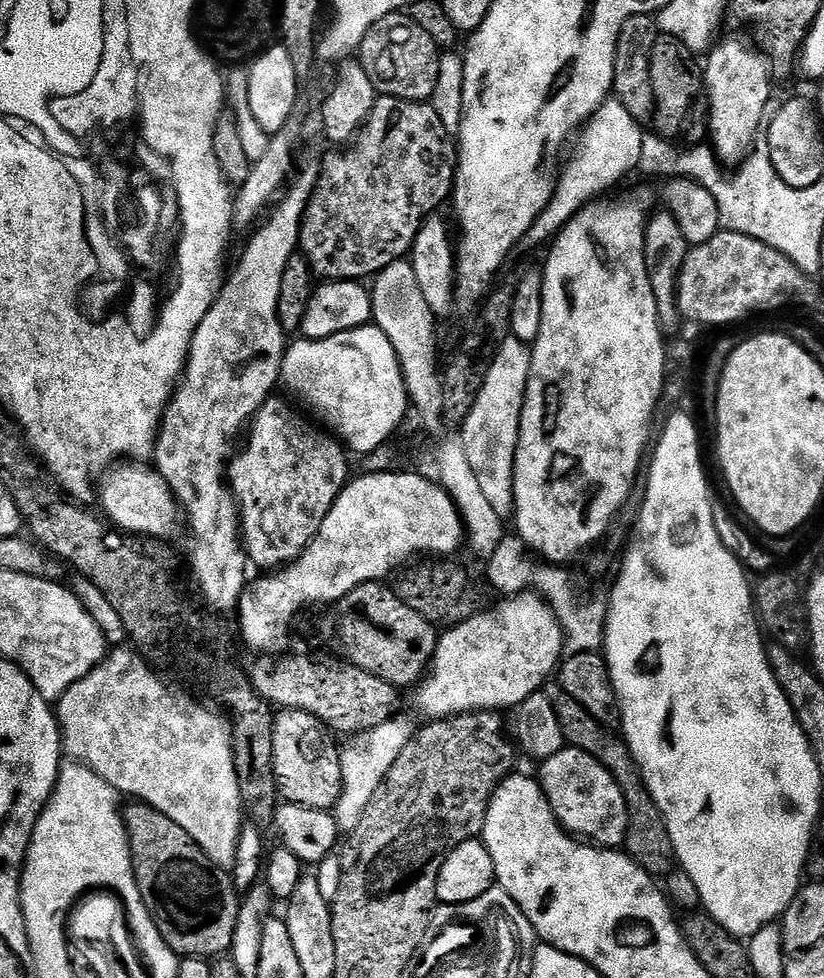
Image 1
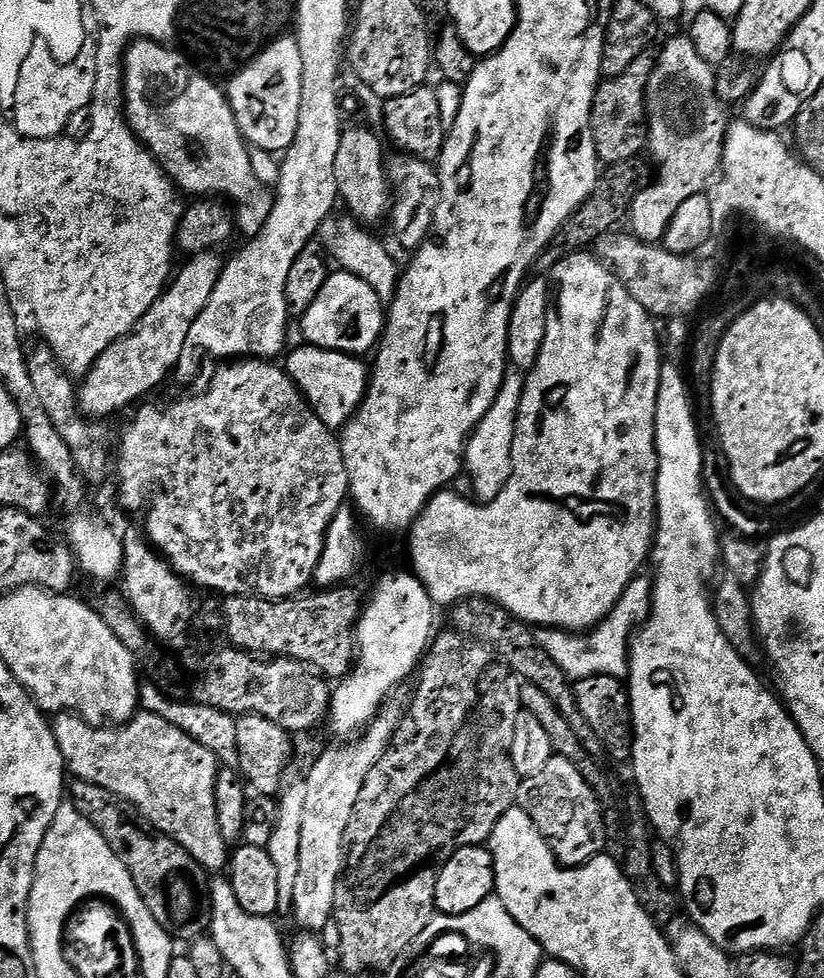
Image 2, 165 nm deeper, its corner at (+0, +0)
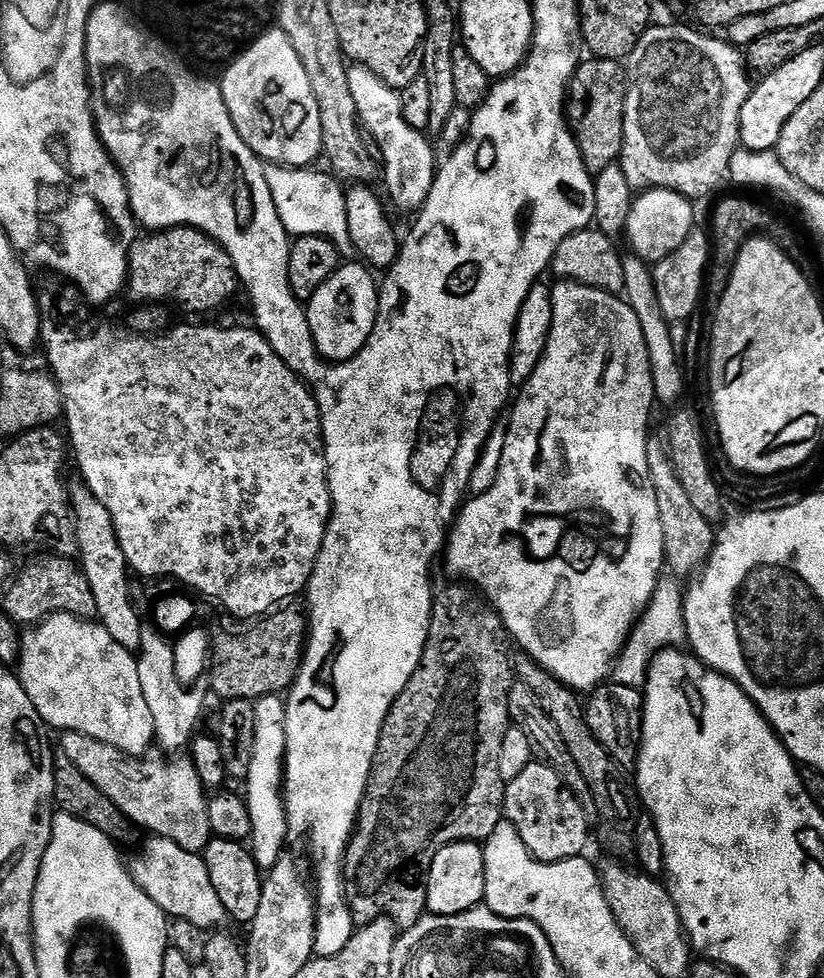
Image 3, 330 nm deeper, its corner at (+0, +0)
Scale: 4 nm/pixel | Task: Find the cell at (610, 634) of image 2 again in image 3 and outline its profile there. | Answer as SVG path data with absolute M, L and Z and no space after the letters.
M663 575L656 583L654 594L643 615L629 633L623 651L617 656L610 673L611 681L618 685L643 689L648 667L660 651L681 645L687 639L684 614L684 590L681 583L671 575Z

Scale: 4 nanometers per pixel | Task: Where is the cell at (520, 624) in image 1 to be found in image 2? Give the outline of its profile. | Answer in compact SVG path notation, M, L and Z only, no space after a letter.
M385 706L376 713L371 724L363 729L361 738L357 744L344 742L341 748L332 748L329 752L324 752L312 764L312 769L308 772L308 780L303 781L306 790L306 810L302 814L302 846L300 847L300 858L298 864L298 878L294 886L290 889L292 896L292 908L296 911L296 920L304 930L324 930L329 927L333 919L334 894L340 881L340 875L344 872L346 863L346 841L348 839L348 827L350 818L354 814L354 806L358 802L358 794L366 782L366 774L374 770L374 766L382 758L382 754L387 752L395 735L400 727L402 719L401 709Z

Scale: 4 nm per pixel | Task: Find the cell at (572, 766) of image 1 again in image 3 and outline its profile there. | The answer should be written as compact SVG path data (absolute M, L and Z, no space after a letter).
M533 762L526 766L526 770L522 770L522 774L518 774L518 778L505 783L504 820L512 824L514 830L518 830L518 838L526 842L526 850L530 850L532 857L547 864L557 864L575 856L584 856L588 836L590 840L590 817L582 810L576 795L565 786L560 775L547 762Z

